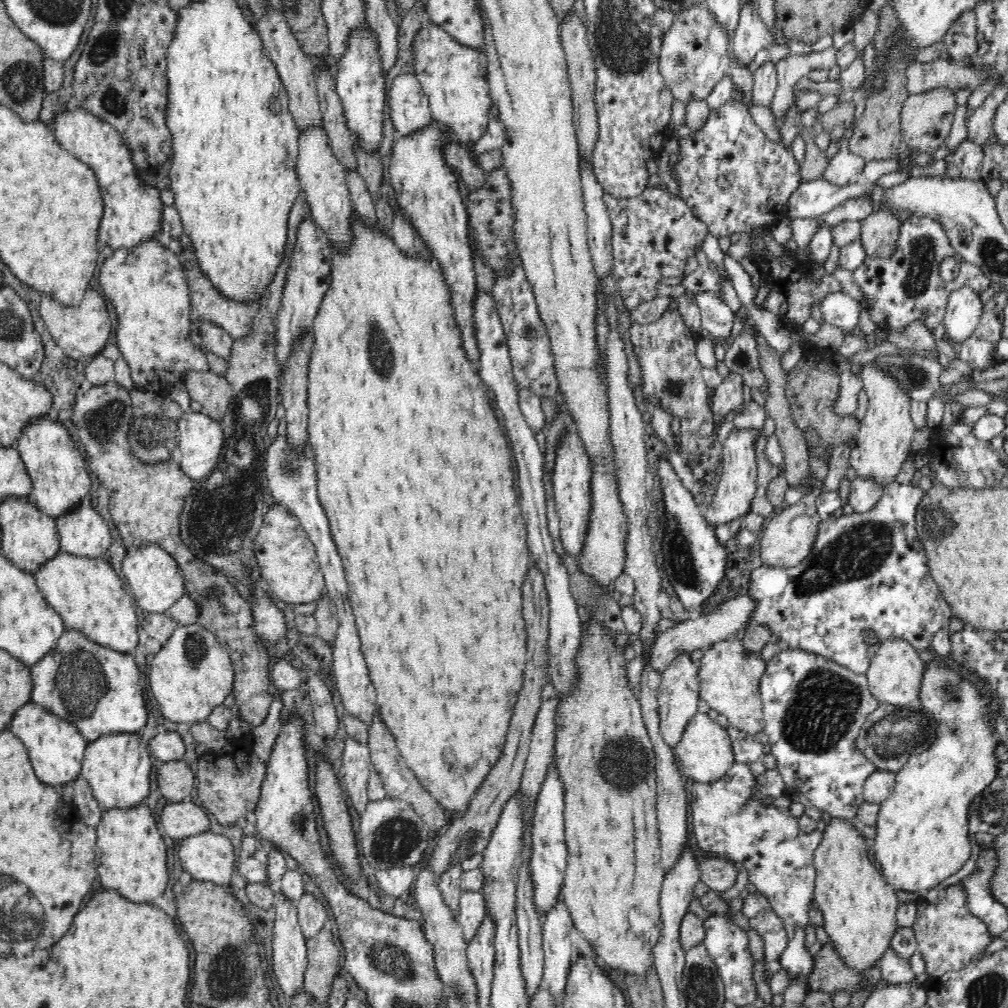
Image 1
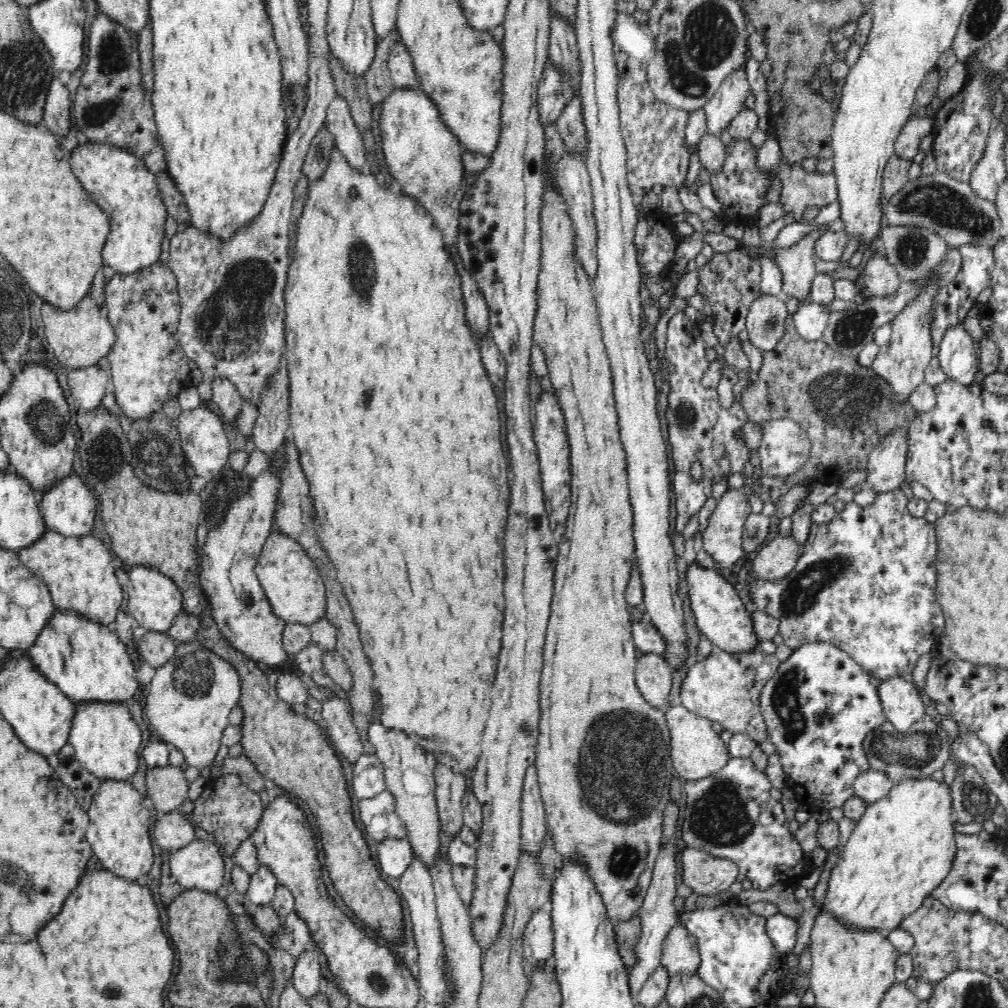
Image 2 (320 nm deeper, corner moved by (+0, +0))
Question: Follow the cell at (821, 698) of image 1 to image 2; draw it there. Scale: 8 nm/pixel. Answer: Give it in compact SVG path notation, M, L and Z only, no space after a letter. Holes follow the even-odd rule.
M818 641L794 649L762 689L758 705L767 726L769 741L776 746L787 774L786 785L792 788L798 804L808 806L812 813L822 808L830 811L831 808L842 807L850 796L855 795L854 780L870 769L863 742L872 729L887 721L878 694L881 682L858 665L847 652L832 643Z

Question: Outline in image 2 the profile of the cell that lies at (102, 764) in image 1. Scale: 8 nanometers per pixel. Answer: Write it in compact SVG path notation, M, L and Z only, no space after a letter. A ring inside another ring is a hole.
M103 700L74 701L74 716L68 732L68 743L74 747L78 762L100 779L130 781L138 770L138 750L143 728L134 721L124 702Z

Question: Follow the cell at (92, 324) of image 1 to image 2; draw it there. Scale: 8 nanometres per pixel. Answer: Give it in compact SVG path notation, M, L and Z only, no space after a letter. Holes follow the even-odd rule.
M90 296L81 298L81 302L67 311L62 311L50 303L41 307L46 338L52 348L52 354L68 371L94 366L100 358L110 352L115 343L114 327L106 316L102 316L100 306Z

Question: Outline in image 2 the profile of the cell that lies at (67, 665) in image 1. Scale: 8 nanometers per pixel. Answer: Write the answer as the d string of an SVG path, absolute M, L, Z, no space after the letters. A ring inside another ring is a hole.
M55 608L52 618L26 650L35 666L70 700L124 702L138 690L138 677L126 646L108 624L92 622L75 610Z

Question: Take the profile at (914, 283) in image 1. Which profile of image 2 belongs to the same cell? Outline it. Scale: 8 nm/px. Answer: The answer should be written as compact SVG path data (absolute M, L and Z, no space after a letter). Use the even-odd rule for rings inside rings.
M967 242L966 245L959 246L962 255L962 266L957 272L952 282L943 285L939 293L935 296L935 311L933 312L933 321L931 322L931 335L933 345L938 346L944 333L954 325L962 325L968 310L973 307L981 306L982 300L980 294L982 290L990 287L991 272L995 269L995 258L992 246L984 246L975 242Z

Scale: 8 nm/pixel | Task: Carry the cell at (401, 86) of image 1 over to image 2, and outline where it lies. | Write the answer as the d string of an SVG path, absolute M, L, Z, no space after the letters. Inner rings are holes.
M400 41L388 48L388 68L395 87L418 88L411 54Z

